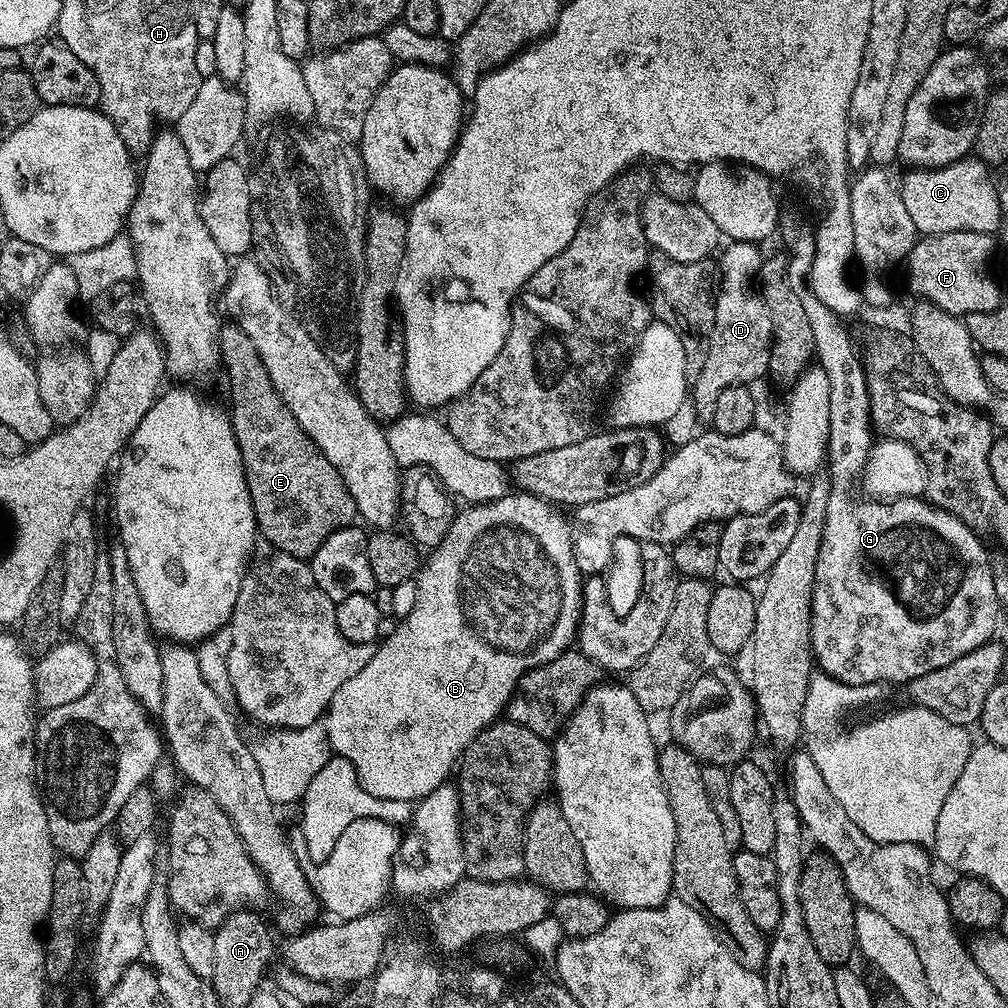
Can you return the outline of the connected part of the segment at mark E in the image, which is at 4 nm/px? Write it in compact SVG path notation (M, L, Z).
M224 322L220 325L220 362L222 372L228 375L228 392L232 395L232 429L236 435L238 450L242 454L242 466L259 535L263 539L265 536L273 544L271 547L275 551L285 552L299 560L311 561L318 546L322 546L322 542L326 542L326 538L330 538L334 530L347 528L357 519L354 498L350 498L350 490L346 490L342 474L338 474L338 470L330 466L326 454L322 454L322 450L318 450L306 430L298 426L286 402L282 402L278 390L274 390L270 374L266 374L266 366L262 366L262 358L258 358L254 342L250 342L250 334L246 334L246 330L242 330L235 322Z

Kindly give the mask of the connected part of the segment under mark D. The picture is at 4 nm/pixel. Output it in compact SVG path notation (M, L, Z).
M738 240L727 246L728 249L719 253L720 272L724 277L718 280L716 313L712 335L708 337L706 362L690 384L690 404L696 407L704 422L714 418L714 402L718 402L722 390L739 384L751 385L759 376L767 377L772 357L772 319L758 287L762 263L762 255L756 249L759 247L751 240Z

